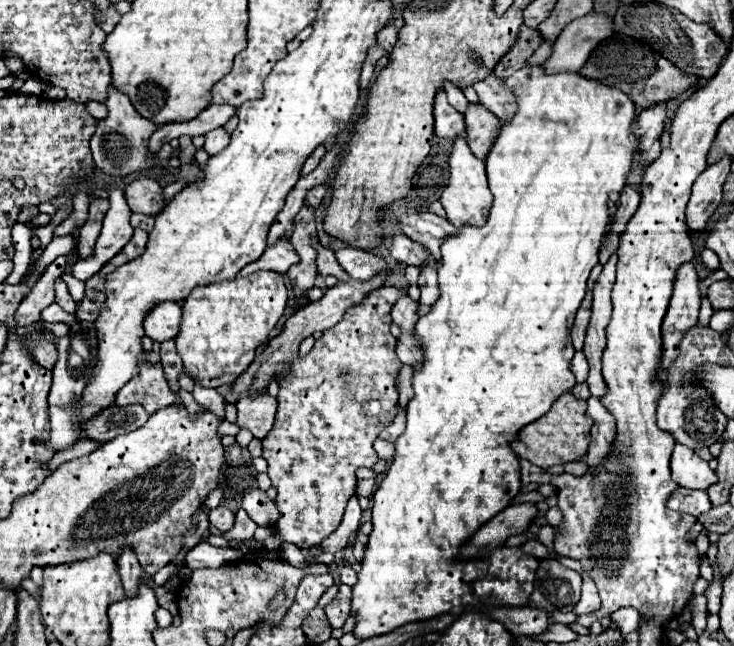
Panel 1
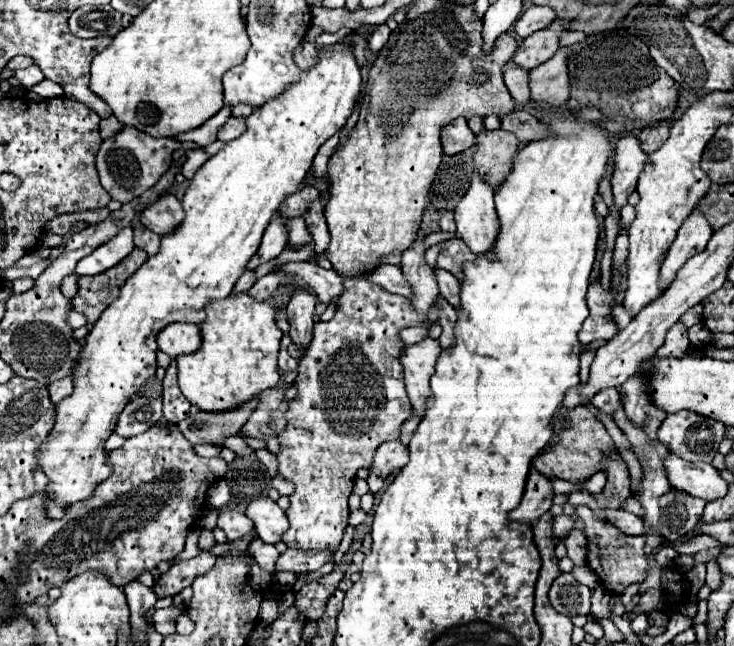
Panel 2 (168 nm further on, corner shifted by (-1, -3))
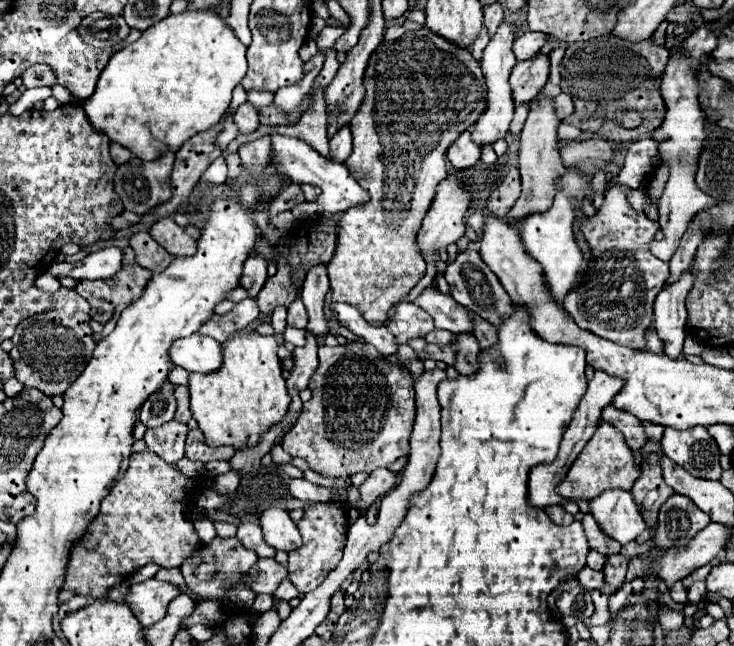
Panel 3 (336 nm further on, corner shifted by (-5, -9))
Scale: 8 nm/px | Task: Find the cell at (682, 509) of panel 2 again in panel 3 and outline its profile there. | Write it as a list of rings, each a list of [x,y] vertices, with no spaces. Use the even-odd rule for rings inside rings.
[[[674,494],[660,508],[656,542],[662,548],[686,546],[704,526],[710,524],[710,516],[694,506],[694,502],[682,494]]]

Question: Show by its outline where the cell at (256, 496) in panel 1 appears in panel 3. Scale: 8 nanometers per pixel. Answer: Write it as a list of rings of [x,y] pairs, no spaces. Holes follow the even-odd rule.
[[[270,508],[260,514],[260,526],[264,532],[264,540],[276,550],[292,552],[296,550],[296,546],[300,546],[300,532],[290,520],[288,512],[280,508]]]

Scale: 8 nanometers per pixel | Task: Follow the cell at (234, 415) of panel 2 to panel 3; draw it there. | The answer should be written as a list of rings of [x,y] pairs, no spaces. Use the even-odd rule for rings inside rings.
[[[190,430],[188,434],[188,442],[186,442],[186,458],[190,460],[198,460],[198,462],[210,462],[210,460],[230,460],[234,456],[236,450],[228,450],[228,446],[220,446],[220,448],[212,448],[204,442],[202,432]]]

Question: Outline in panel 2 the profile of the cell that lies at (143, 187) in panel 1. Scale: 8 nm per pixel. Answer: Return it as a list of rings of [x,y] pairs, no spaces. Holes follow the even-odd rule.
[[[164,194],[160,196],[156,202],[148,204],[148,208],[144,208],[144,212],[140,212],[138,220],[150,228],[156,234],[168,234],[172,232],[184,218],[184,210],[182,204],[176,196],[172,194]]]

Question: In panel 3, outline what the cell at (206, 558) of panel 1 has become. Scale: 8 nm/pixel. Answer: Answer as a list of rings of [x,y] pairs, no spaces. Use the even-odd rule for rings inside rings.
[[[150,578],[140,584],[132,584],[124,602],[144,628],[150,628],[166,616],[168,604],[180,594],[180,590],[168,582]]]

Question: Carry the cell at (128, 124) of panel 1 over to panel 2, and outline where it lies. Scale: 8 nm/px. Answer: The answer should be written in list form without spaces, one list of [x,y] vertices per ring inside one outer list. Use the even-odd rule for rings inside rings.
[[[124,126],[118,134],[106,138],[96,154],[96,168],[100,174],[100,182],[108,190],[112,200],[118,200],[122,204],[130,202],[140,194],[144,194],[148,188],[152,188],[164,176],[164,172],[172,166],[172,152],[178,148],[184,146],[172,138],[160,140],[136,128]]]

